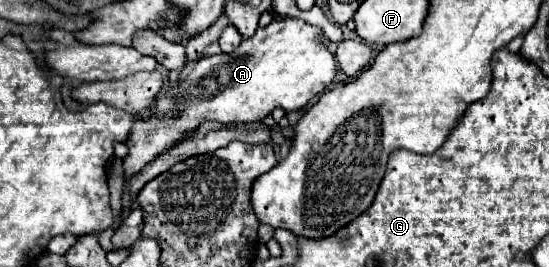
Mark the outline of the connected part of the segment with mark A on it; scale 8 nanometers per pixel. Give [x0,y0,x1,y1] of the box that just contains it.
[123,18,337,178]

